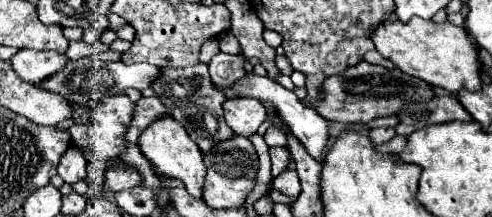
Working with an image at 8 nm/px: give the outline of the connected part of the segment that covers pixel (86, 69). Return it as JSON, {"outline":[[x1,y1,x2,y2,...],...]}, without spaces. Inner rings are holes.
{"outline":[[83,57,83,59,77,59,77,61,69,61,63,71,55,73,53,77,47,79,47,83,43,83,43,89,59,93,73,103,87,105,87,103,91,103,95,99,101,99,101,97,119,95,129,87,141,91,141,89,149,87,151,81,155,81,157,77,159,77,159,67,155,67,155,65,147,65,147,63,125,65,123,61,109,63,109,61,97,61,97,59,91,59,91,57]]}

